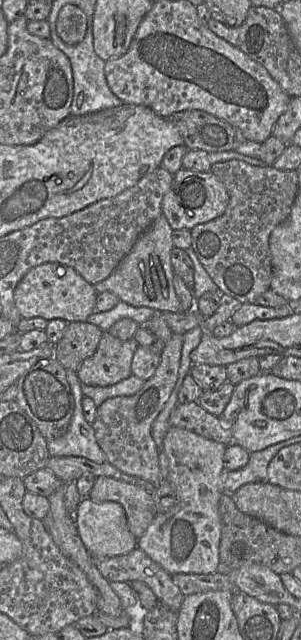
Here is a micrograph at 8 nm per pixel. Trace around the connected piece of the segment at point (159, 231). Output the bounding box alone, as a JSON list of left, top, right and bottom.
[94,214,181,312]

